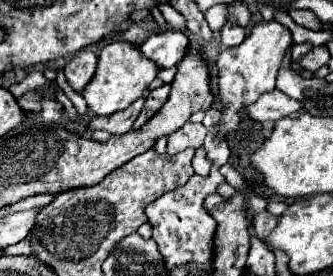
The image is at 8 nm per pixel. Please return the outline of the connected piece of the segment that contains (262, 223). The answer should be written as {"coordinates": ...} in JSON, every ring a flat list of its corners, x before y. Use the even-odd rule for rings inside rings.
{"coordinates":[[258,213,258,215,254,215,254,231,256,231,256,235,260,239,266,239,274,231,276,223,278,223,278,217,272,215,272,213]]}

